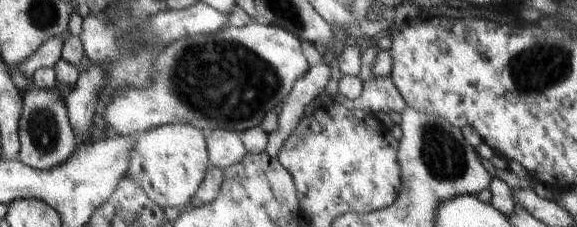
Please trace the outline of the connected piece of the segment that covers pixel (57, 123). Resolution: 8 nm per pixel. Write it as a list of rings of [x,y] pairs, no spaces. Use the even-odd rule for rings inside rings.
[[[33,87],[22,94],[22,110],[18,124],[20,150],[18,159],[36,170],[50,170],[65,163],[78,145],[73,128],[69,123],[65,99],[57,92]]]

